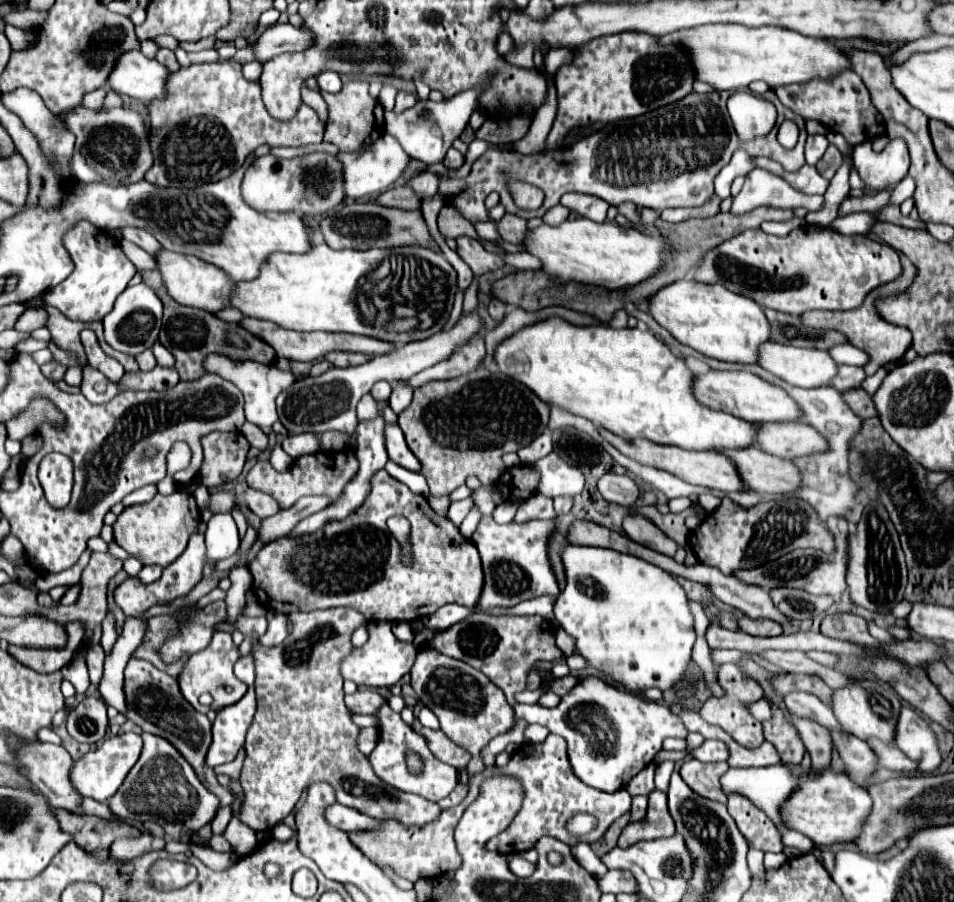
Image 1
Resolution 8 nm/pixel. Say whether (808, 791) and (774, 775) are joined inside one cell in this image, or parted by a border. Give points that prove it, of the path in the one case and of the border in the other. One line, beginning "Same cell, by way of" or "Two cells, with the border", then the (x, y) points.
Two cells, with the border (787, 765), (799, 779), (799, 789), (796, 789), (792, 798), (784, 803), (782, 809), (784, 824)

